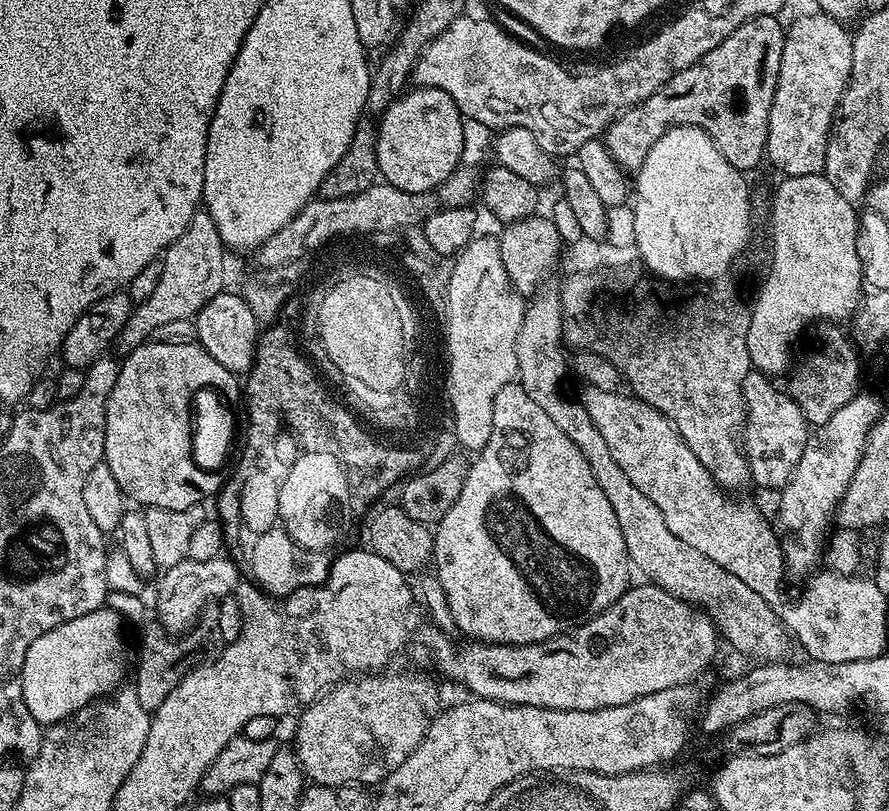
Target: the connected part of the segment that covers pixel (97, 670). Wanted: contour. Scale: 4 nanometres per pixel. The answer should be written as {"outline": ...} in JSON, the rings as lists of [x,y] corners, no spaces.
{"outline":[[[105,606],[90,614],[82,614],[82,618],[74,618],[46,634],[42,638],[34,638],[26,650],[26,658],[22,666],[22,698],[26,702],[26,710],[34,714],[34,718],[42,726],[58,724],[76,711],[85,708],[93,700],[111,693],[121,683],[124,676],[124,636],[120,633],[122,618],[117,612]]]}

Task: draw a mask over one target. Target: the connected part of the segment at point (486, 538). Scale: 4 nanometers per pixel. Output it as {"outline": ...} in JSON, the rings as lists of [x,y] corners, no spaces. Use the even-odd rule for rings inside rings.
{"outline":[[[513,382],[498,390],[494,398],[494,426],[490,430],[490,442],[486,442],[486,446],[475,453],[473,460],[476,461],[471,461],[462,494],[458,494],[458,502],[454,502],[440,523],[435,525],[432,542],[432,560],[436,564],[434,575],[445,591],[457,629],[468,635],[465,637],[489,644],[540,644],[552,636],[567,633],[585,620],[591,620],[624,593],[630,584],[630,561],[626,542],[622,542],[622,530],[618,530],[614,506],[610,506],[606,494],[602,494],[602,486],[598,486],[586,458],[582,458],[582,450],[578,450],[578,446],[574,446],[574,442],[570,442],[570,438],[566,438],[558,426],[554,426],[553,420],[530,399],[530,394],[522,390],[520,383]]]}

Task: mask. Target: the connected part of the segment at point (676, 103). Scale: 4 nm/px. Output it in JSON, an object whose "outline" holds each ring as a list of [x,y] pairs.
{"outline":[[[756,16],[753,20],[747,20],[742,26],[738,26],[734,30],[734,34],[730,34],[730,38],[726,38],[718,46],[714,46],[714,50],[710,50],[698,62],[694,62],[686,70],[676,72],[669,80],[664,83],[661,88],[654,94],[650,94],[650,98],[640,101],[632,108],[625,108],[611,124],[608,125],[603,133],[602,139],[604,144],[610,150],[610,154],[614,158],[614,162],[620,164],[625,170],[639,170],[642,162],[646,162],[646,154],[650,154],[650,146],[654,146],[654,142],[658,142],[658,138],[662,138],[662,134],[666,134],[666,130],[677,128],[678,126],[690,126],[700,128],[714,142],[714,146],[722,154],[722,158],[726,158],[726,162],[730,162],[730,166],[734,166],[740,172],[745,174],[751,173],[751,168],[756,168],[765,159],[768,150],[768,115],[770,114],[770,106],[774,102],[774,90],[778,82],[778,74],[780,73],[780,63],[782,62],[782,50],[784,49],[784,38],[786,35],[785,25],[775,16]]]}

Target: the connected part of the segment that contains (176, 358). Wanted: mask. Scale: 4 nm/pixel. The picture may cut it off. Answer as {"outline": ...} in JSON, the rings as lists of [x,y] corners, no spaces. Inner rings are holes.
{"outline":[[[145,342],[131,349],[120,364],[118,382],[108,399],[106,410],[106,434],[104,435],[103,463],[110,466],[110,474],[118,481],[118,486],[129,501],[137,500],[137,505],[166,510],[186,510],[200,504],[207,496],[216,496],[223,488],[226,476],[219,468],[208,467],[200,472],[192,464],[188,449],[188,439],[192,437],[192,424],[188,417],[190,402],[206,397],[216,400],[216,406],[226,418],[236,414],[236,403],[242,400],[242,384],[237,373],[226,370],[222,362],[214,362],[210,354],[198,342],[186,346],[166,346],[155,342]]]}

